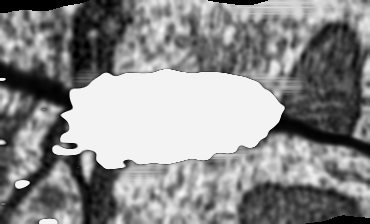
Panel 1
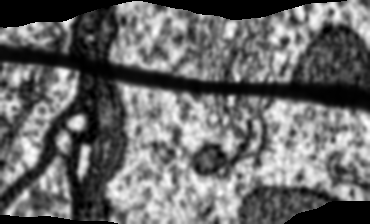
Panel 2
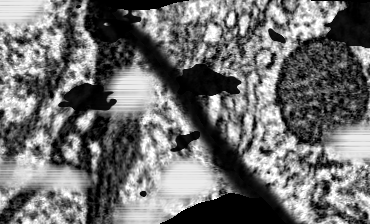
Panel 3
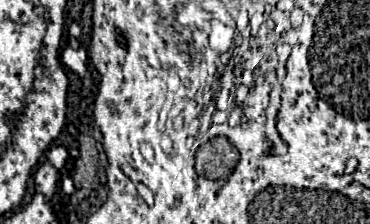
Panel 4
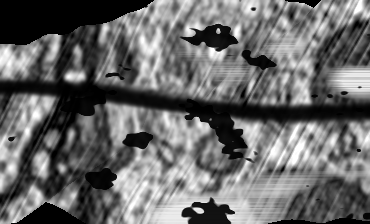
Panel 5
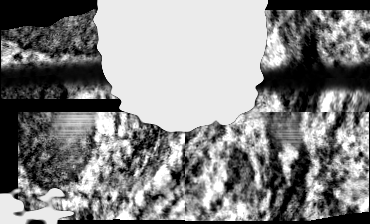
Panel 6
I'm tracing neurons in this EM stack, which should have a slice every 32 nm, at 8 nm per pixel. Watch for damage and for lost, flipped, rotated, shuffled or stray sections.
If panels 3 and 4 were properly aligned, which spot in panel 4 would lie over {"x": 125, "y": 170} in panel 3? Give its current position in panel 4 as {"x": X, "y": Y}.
{"x": 97, "y": 209}

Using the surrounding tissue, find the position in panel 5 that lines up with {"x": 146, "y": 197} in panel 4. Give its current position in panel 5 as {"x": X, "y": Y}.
{"x": 168, "y": 156}

